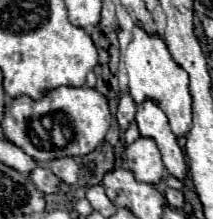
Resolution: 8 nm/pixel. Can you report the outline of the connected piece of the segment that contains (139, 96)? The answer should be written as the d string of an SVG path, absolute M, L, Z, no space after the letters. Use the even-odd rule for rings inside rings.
M133 26L133 40L129 42L127 50L125 50L125 66L127 66L127 74L129 74L129 92L133 96L133 100L139 104L139 100L151 98L155 100L155 104L159 104L159 108L165 112L165 116L169 118L171 130L175 136L183 136L189 132L191 128L191 94L189 94L189 76L187 72L173 60L165 40L161 34L149 34L139 26Z

